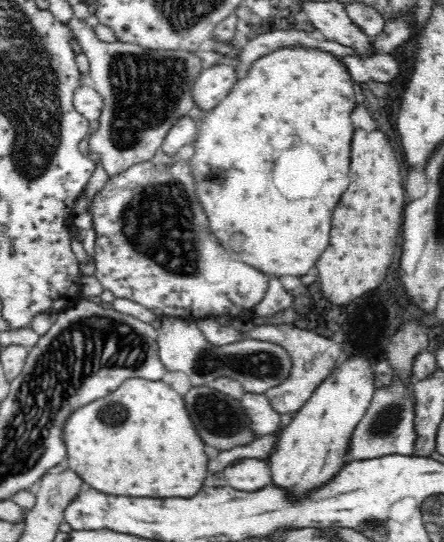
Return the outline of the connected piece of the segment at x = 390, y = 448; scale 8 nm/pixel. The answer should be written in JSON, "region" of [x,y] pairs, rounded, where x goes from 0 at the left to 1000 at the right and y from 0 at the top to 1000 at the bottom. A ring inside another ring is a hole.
{"region":[[[885,701],[878,714],[845,718],[824,764],[793,799],[786,843],[811,851],[874,839],[930,841],[937,812],[930,780],[932,732],[923,716],[910,714],[896,701]]]}

